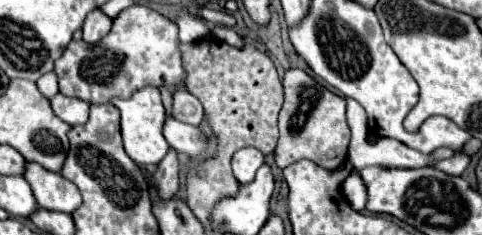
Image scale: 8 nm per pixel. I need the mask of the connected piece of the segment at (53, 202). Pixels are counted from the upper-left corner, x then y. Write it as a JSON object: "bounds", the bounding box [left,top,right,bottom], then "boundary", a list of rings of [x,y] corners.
{"bounds":[24,162,82,214],"boundary":[[[26,162],[24,178],[32,186],[38,206],[44,210],[72,214],[82,204],[80,190],[70,180],[38,166],[36,162]]]}

